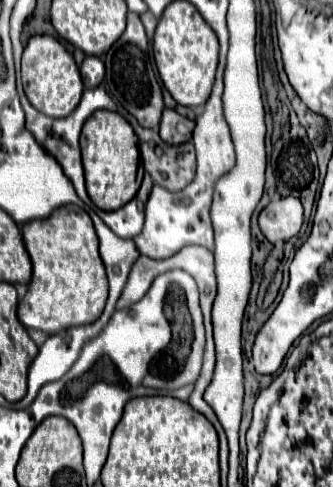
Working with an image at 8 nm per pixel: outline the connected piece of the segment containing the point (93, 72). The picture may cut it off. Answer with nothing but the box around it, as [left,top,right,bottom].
[81,56,105,88]

